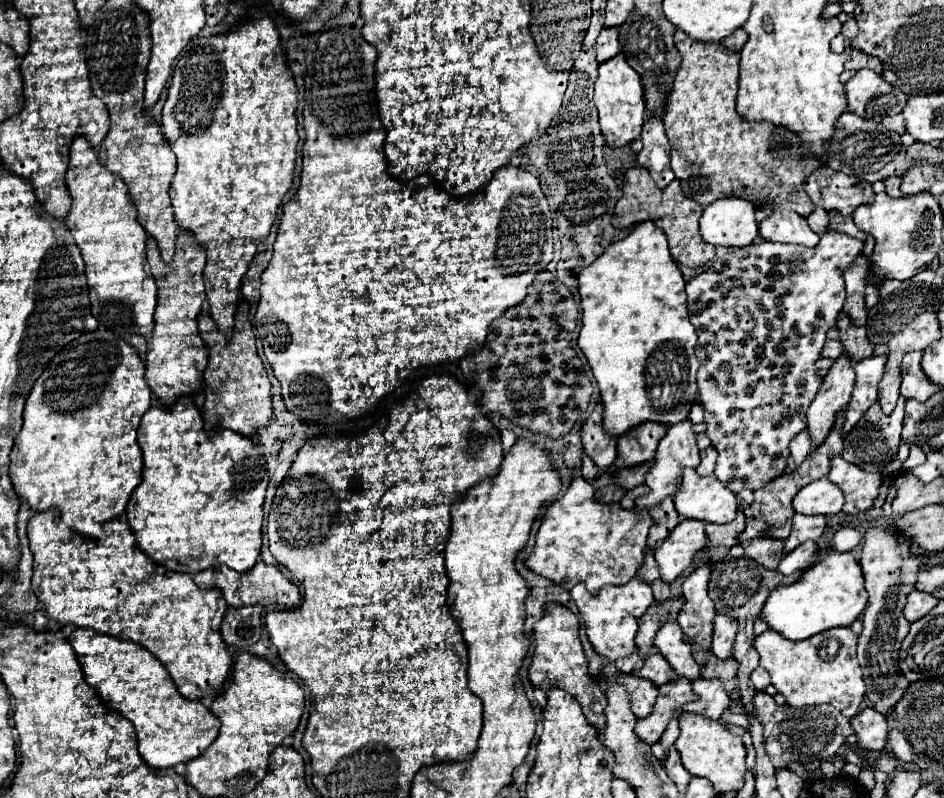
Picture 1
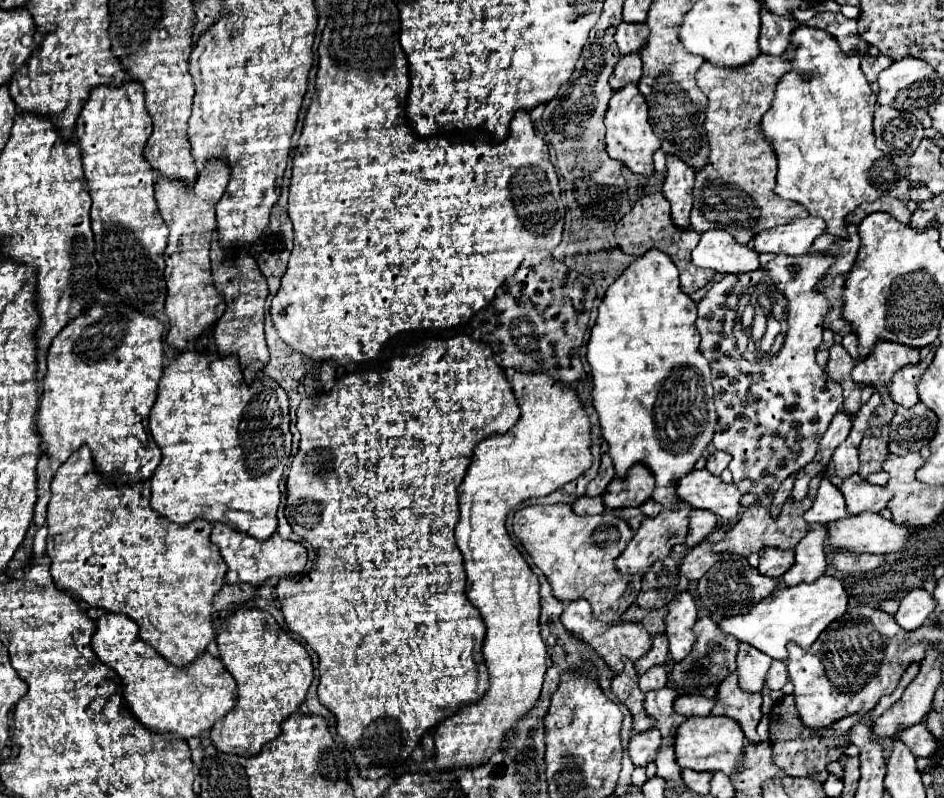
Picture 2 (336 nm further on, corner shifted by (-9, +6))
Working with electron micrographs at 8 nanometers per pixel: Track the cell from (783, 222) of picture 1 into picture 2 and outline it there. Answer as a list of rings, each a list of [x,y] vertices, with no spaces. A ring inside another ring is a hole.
[[[821,217],[795,219],[771,229],[765,229],[753,237],[755,251],[805,255],[813,241],[825,233],[825,221]]]

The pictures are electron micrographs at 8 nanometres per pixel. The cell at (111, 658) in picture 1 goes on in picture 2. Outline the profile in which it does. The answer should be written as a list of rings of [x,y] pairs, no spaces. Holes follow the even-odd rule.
[[[105,613],[95,623],[95,635],[91,639],[95,655],[111,667],[121,679],[121,693],[133,717],[141,721],[149,731],[161,737],[197,737],[221,721],[237,701],[235,679],[227,673],[221,659],[209,653],[197,657],[187,667],[179,669],[167,663],[151,645],[139,637],[135,621],[121,613]]]

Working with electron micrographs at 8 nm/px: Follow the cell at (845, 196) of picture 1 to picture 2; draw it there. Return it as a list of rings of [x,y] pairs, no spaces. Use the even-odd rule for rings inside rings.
[[[881,197],[877,201],[863,203],[861,205],[861,215],[849,215],[847,219],[851,223],[857,223],[859,225],[867,215],[871,215],[875,211],[885,211],[885,213],[893,215],[895,219],[899,219],[901,223],[909,223],[909,219],[911,219],[911,211],[905,207],[905,203],[899,201],[899,199],[893,199],[893,197]]]

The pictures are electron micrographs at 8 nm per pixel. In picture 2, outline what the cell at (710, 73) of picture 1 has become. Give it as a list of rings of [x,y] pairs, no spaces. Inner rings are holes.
[[[765,53],[743,67],[731,69],[705,61],[697,71],[697,85],[709,99],[705,111],[709,159],[707,165],[695,173],[693,211],[689,217],[695,231],[725,229],[737,243],[749,243],[751,237],[767,227],[807,217],[801,203],[783,201],[775,195],[777,157],[761,133],[761,117],[771,107],[775,83],[787,71],[787,59]]]

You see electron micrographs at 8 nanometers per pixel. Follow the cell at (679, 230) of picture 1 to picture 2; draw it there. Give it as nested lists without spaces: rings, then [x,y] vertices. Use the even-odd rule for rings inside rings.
[[[659,191],[641,197],[635,203],[635,207],[617,223],[615,241],[617,241],[617,245],[619,245],[619,249],[623,253],[629,253],[629,255],[635,255],[635,257],[641,257],[651,247],[657,247],[663,253],[667,253],[673,259],[673,263],[677,265],[677,269],[679,269],[679,275],[681,275],[681,291],[687,293],[687,295],[693,293],[693,291],[697,291],[697,289],[701,289],[701,287],[705,287],[713,279],[713,275],[715,275],[713,271],[695,267],[691,263],[691,251],[697,245],[699,235],[693,229],[677,231],[677,227],[673,227],[673,221],[671,221],[671,215],[669,215],[669,201]]]

